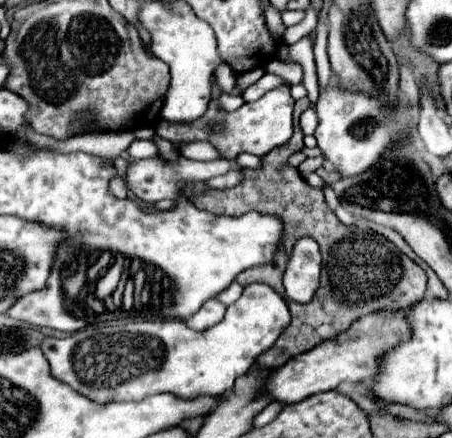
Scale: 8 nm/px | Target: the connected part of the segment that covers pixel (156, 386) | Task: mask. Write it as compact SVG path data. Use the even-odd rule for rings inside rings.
M251 283L245 287L241 299L227 307L223 321L213 325L207 331L193 331L183 321L127 321L127 323L97 323L89 325L71 337L53 339L47 337L41 343L51 373L55 379L71 385L75 391L83 393L91 401L111 403L111 401L141 401L155 393L173 393L179 397L197 397L197 395L223 395L233 389L237 377L245 375L255 363L257 355L267 351L283 329L289 325L289 309L279 293L275 293L265 283Z

